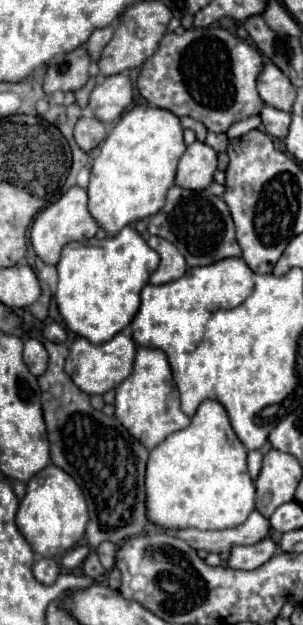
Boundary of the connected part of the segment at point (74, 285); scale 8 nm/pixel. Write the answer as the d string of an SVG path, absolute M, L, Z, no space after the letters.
M130 226L118 236L88 242L70 242L58 262L56 306L66 328L92 344L104 344L122 332L140 308L140 290L148 284L150 274L158 268L160 256Z

